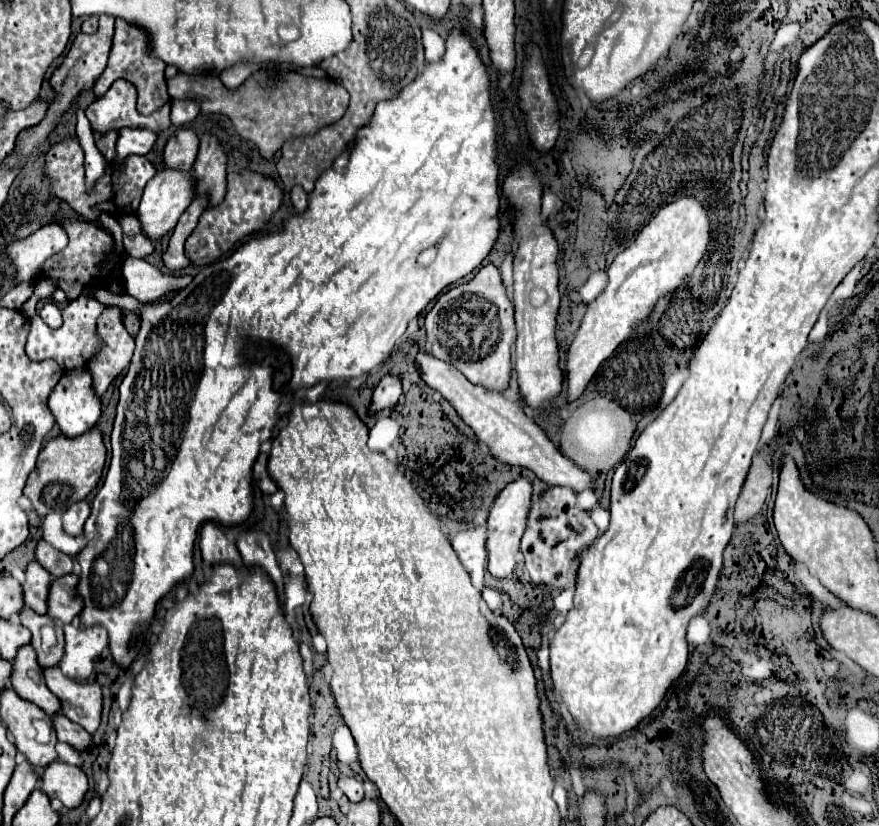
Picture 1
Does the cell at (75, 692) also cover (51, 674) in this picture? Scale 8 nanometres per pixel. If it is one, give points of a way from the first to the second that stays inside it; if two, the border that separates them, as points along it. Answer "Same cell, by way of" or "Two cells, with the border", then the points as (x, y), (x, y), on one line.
Same cell, by way of (60, 678)

